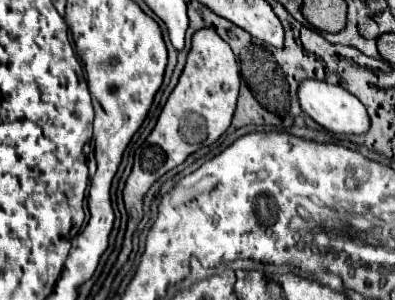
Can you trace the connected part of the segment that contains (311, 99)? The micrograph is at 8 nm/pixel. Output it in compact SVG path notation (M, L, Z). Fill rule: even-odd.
M308 79L302 81L298 87L298 99L302 109L324 129L332 131L332 133L346 133L346 135L364 135L370 129L370 117L366 113L366 107L346 89L338 87L338 85L330 85L324 81L316 81L316 79Z

